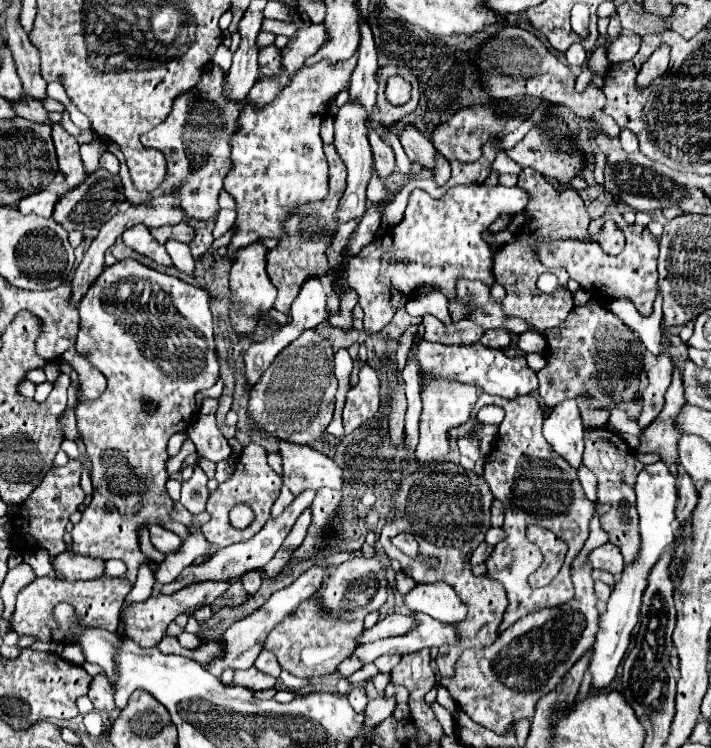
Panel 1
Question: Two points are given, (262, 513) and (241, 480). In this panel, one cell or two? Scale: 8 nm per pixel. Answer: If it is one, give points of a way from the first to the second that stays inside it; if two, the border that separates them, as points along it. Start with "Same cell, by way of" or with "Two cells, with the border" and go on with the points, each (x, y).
Same cell, by way of (259, 512), (259, 493)

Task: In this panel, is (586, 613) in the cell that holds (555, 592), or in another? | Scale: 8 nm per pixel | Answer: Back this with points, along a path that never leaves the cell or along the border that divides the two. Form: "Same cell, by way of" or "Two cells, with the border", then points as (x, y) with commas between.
Two cells, with the border (524, 617), (537, 610), (555, 608), (555, 606), (560, 606), (573, 598), (574, 584), (570, 577), (570, 569), (575, 558)

